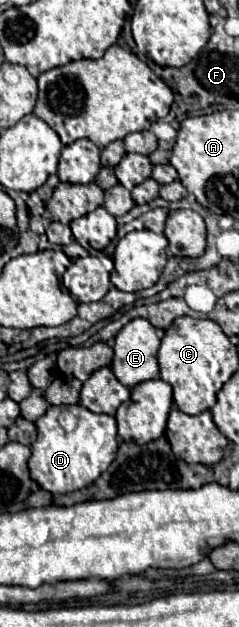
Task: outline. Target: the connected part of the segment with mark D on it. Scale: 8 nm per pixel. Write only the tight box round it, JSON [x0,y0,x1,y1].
[29,405,117,493]

